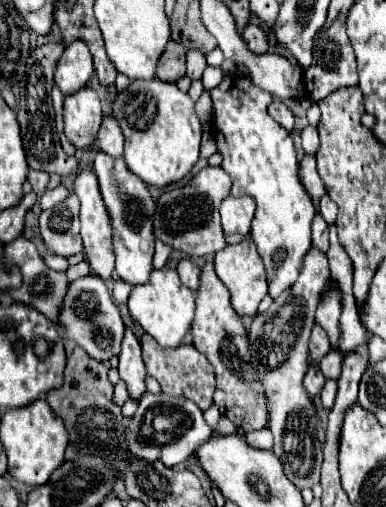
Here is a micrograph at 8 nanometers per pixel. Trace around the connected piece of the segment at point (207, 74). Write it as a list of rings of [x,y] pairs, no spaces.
[[[207,66],[201,80],[203,80],[203,86],[205,86],[207,90],[211,90],[211,86],[219,86],[221,78],[224,78],[224,74],[220,67]]]

